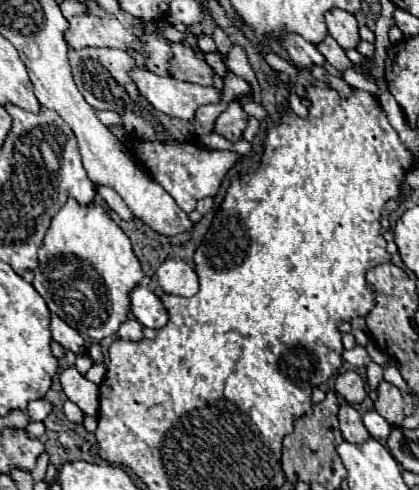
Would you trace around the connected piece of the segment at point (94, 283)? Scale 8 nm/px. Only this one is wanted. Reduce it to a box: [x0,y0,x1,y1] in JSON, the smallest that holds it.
[33,199,143,341]

